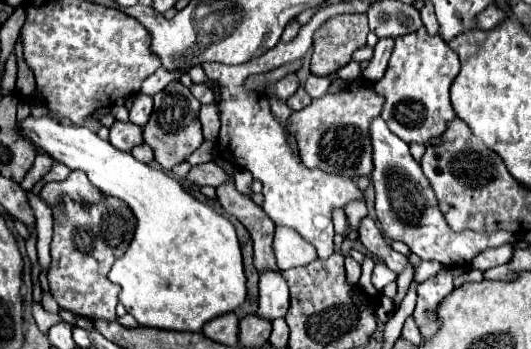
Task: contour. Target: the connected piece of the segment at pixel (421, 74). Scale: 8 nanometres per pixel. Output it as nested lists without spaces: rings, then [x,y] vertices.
[[[421,28],[395,38],[387,72],[373,84],[373,90],[385,98],[381,118],[387,122],[389,130],[407,144],[427,144],[431,138],[441,136],[447,130],[447,122],[455,118],[449,88],[457,74],[459,58],[439,36],[429,36],[427,30]]]

